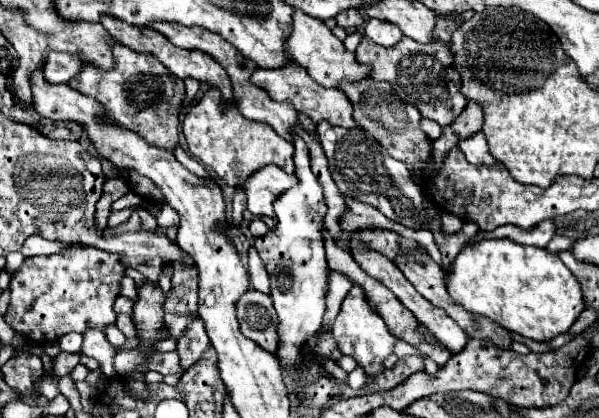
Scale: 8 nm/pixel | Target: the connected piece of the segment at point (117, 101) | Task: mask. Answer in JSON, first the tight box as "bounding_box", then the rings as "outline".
{"bounding_box":[68,37,184,153],"outline":[[[110,37],[110,43],[114,43],[114,71],[94,71],[94,67],[82,63],[82,71],[68,85],[82,95],[98,99],[108,121],[142,135],[142,139],[158,149],[174,153],[178,147],[178,115],[184,99],[184,81],[170,75],[154,55],[138,55],[138,51],[122,47],[114,37]]]}

